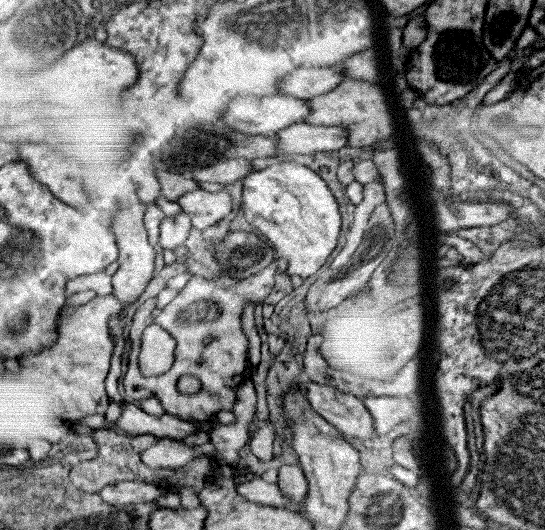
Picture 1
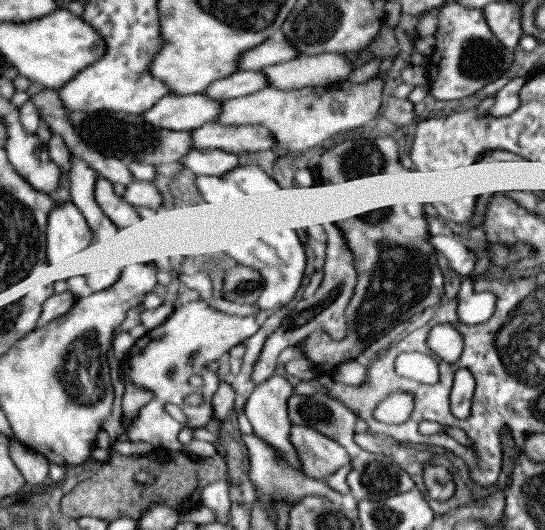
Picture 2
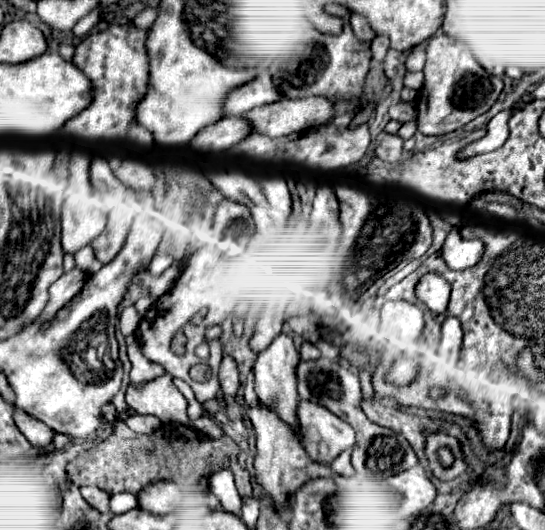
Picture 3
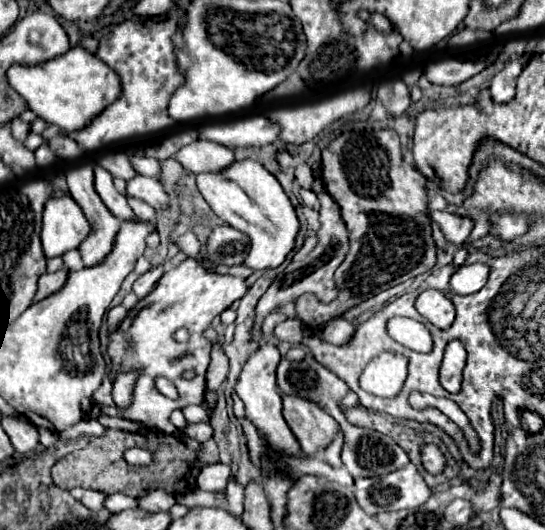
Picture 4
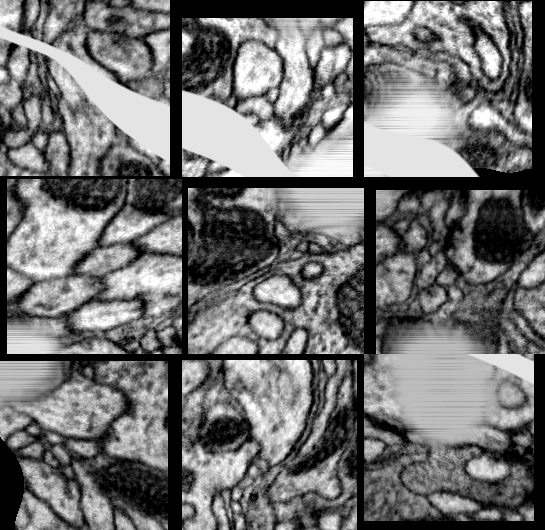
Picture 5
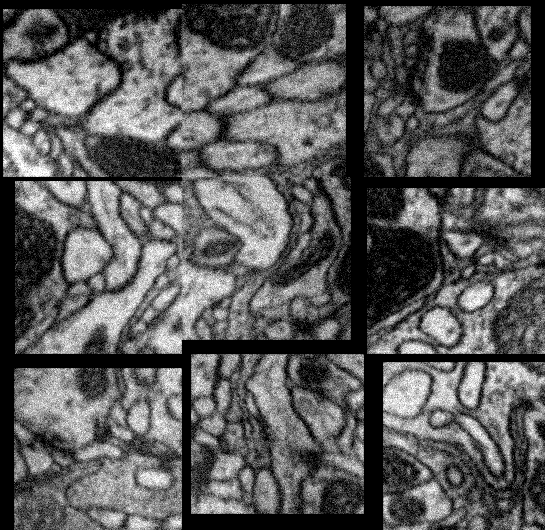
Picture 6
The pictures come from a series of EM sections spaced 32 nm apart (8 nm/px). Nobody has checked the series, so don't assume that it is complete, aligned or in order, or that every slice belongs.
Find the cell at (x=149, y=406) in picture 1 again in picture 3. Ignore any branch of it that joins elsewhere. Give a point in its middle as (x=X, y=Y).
(x=143, y=370)

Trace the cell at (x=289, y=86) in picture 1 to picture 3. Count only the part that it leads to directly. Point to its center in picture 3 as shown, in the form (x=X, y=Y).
(x=227, y=132)

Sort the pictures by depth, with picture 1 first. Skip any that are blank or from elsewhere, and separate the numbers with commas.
1, 5, 6, 4, 2, 3

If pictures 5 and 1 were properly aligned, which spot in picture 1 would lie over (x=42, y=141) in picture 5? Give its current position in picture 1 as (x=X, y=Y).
(x=273, y=478)

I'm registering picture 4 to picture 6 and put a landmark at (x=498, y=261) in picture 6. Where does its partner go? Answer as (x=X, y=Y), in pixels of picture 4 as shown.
(x=492, y=244)

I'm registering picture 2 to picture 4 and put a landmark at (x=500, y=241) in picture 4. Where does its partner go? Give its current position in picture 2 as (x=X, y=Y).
(x=507, y=268)

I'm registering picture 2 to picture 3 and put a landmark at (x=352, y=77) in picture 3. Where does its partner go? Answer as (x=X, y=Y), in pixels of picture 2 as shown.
(x=363, y=37)

